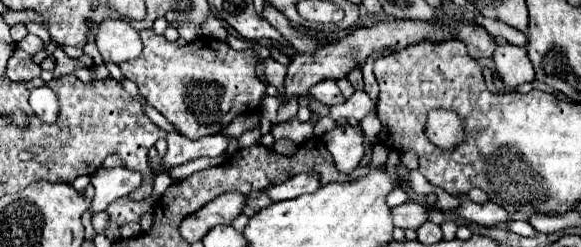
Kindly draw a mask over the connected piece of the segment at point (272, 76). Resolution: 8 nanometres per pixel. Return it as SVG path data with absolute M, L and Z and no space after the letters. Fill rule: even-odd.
M267 57L263 59L263 73L265 73L265 79L267 83L275 85L279 89L279 95L283 93L283 79L285 79L285 73L287 73L287 67L281 65L279 61L275 61L273 57Z

